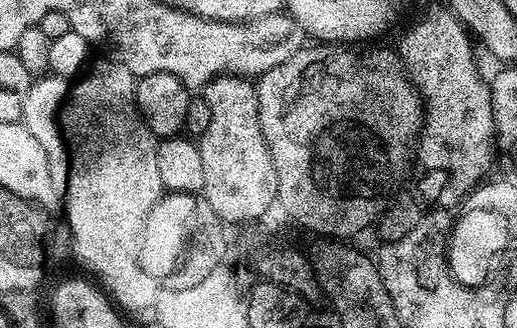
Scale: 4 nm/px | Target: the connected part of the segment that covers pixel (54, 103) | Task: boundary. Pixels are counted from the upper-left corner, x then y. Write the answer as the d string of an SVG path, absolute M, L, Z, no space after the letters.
M102 61L102 64L100 64L94 72L92 71L93 70L83 74L81 78L71 83L57 77L39 78L37 82L31 86L30 92L28 93L28 101L24 101L22 122L26 124L26 128L32 133L32 137L36 137L36 141L40 141L40 145L44 145L44 153L48 157L50 172L55 181L63 181L62 179L66 179L66 187L64 183L64 214L66 217L66 225L69 227L72 236L73 254L78 254L79 257L98 274L99 280L97 279L97 282L105 288L109 298L113 300L123 312L142 311L145 307L147 310L153 308L154 302L158 300L160 283L159 280L153 279L144 273L143 269L140 269L140 264L137 261L137 249L138 243L141 241L141 231L144 229L144 221L147 220L148 213L151 212L152 207L156 205L158 199L164 194L164 188L160 181L160 173L156 170L158 139L148 129L148 125L142 119L142 114L138 111L138 103L134 100L136 76L128 69L124 69L124 65L113 61Z

